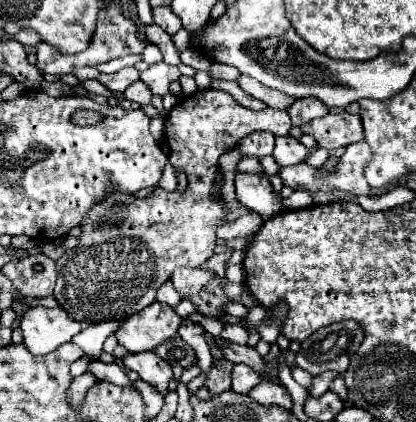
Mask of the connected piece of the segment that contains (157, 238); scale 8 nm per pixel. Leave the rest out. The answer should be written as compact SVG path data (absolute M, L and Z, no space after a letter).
M242 75L238 85L252 97L264 101L268 107L262 111L252 111L238 105L230 93L224 91L198 91L192 97L184 97L164 120L165 140L168 141L168 159L174 167L184 169L188 177L188 187L184 193L168 193L164 189L154 189L152 195L138 199L136 195L126 195L122 191L110 193L102 203L94 205L82 223L80 245L74 251L66 251L62 259L56 261L56 287L54 297L72 319L80 323L104 323L108 319L126 319L150 303L154 303L158 287L170 279L176 267L200 267L214 253L216 227L224 223L222 203L212 199L212 183L218 171L218 157L232 149L238 139L250 135L252 131L276 131L276 123L288 123L288 113L278 109L288 109L294 97L288 97L276 89L266 89L258 81Z

